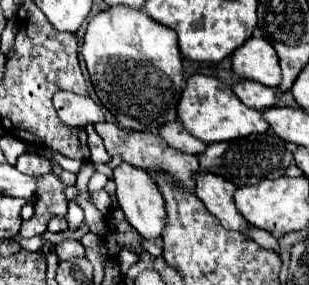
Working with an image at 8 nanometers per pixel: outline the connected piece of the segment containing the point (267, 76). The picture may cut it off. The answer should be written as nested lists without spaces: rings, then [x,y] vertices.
[[[259,37],[247,39],[233,51],[233,71],[243,77],[275,89],[281,83],[281,67],[271,43]]]

